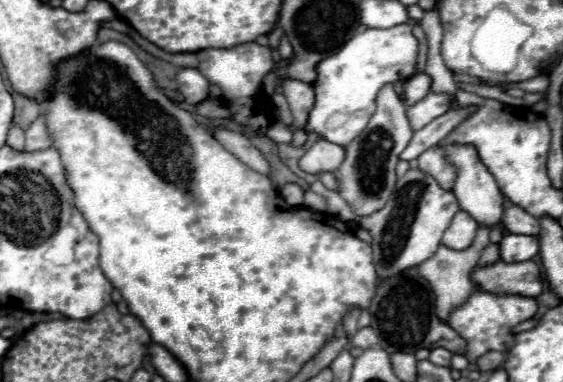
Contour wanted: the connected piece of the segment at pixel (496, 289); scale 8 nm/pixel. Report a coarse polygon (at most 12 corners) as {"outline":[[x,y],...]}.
{"outline":[[534,261],[472,269],[488,293],[538,297],[540,269]]}

